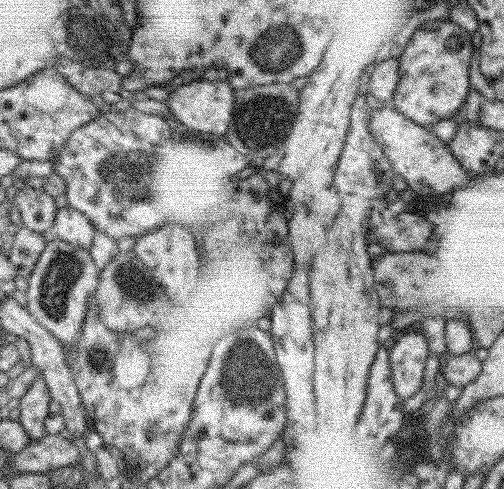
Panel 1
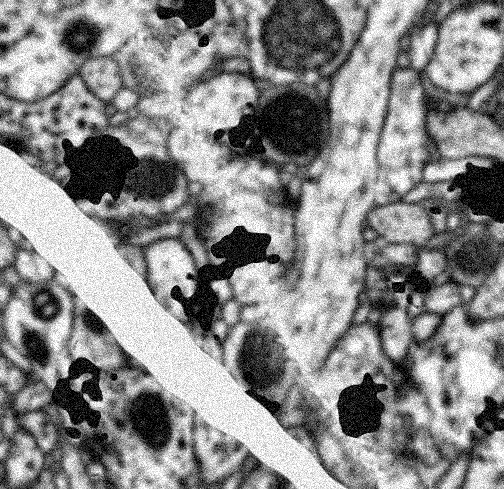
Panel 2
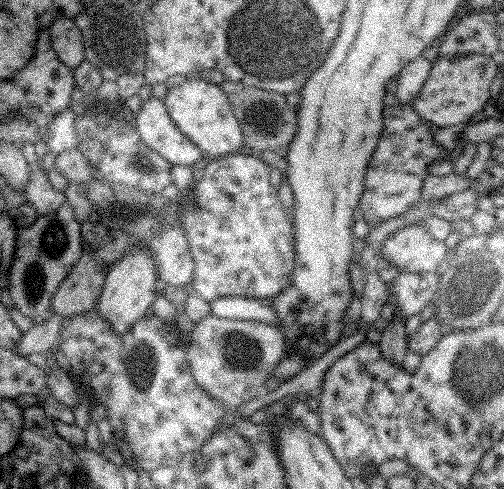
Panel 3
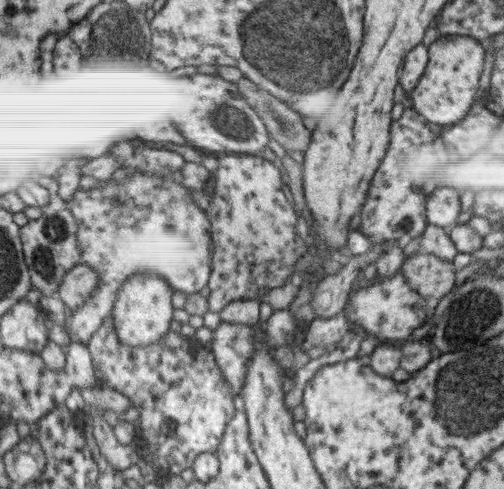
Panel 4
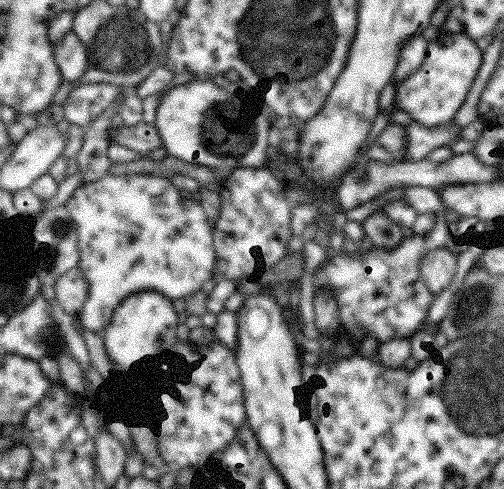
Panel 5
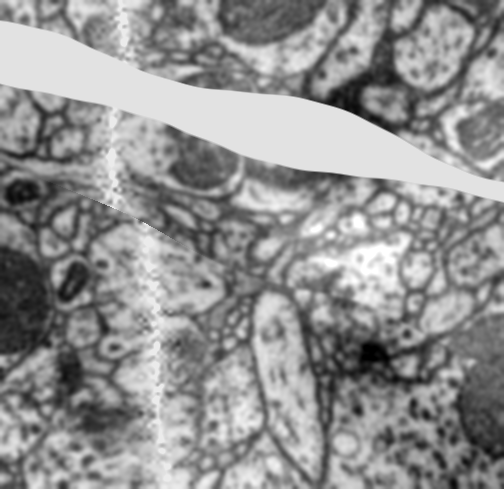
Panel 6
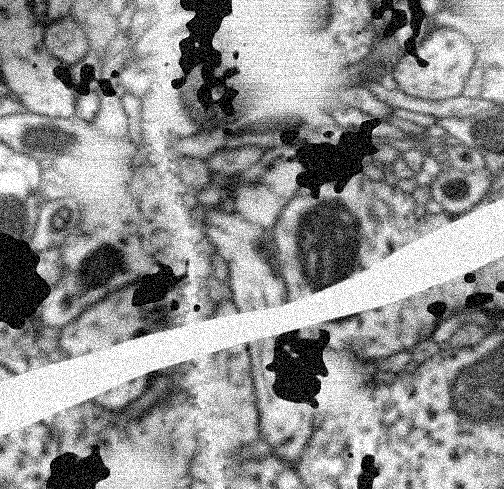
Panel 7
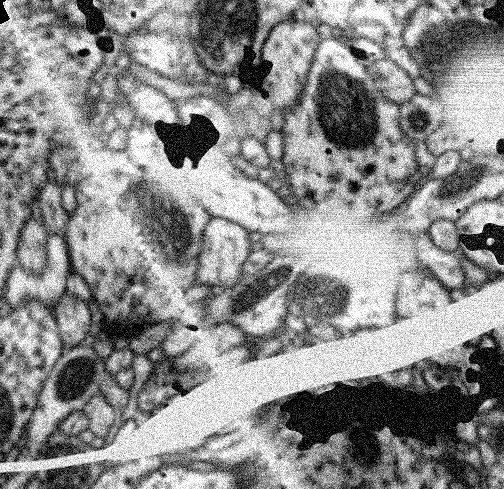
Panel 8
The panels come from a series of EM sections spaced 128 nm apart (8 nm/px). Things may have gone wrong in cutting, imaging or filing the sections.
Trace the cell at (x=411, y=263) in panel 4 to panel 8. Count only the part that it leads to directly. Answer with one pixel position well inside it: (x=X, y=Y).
(x=73, y=323)

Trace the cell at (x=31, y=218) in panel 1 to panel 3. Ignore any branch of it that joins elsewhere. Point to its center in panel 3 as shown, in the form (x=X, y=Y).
(x=12, y=163)

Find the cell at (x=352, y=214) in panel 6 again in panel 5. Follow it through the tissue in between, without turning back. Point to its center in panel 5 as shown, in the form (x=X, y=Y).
(x=384, y=234)

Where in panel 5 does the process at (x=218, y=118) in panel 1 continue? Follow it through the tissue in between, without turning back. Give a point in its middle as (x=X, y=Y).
(x=200, y=123)

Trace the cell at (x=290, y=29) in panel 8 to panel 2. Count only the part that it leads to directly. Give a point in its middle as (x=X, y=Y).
(x=171, y=268)

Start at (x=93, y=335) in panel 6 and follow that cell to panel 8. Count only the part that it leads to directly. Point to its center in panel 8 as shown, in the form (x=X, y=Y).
(x=392, y=82)

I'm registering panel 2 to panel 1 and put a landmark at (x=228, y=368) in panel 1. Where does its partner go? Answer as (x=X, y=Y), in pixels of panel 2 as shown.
(x=238, y=360)

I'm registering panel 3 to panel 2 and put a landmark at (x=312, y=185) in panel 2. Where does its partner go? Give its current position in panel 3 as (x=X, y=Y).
(x=293, y=175)

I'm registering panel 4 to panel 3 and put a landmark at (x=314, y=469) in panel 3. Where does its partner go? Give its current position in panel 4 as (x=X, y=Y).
(x=300, y=488)

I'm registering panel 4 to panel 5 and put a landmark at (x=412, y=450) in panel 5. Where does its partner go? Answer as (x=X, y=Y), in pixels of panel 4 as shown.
(x=398, y=457)

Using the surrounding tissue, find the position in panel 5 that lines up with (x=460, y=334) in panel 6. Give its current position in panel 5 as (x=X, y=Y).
(x=482, y=336)

